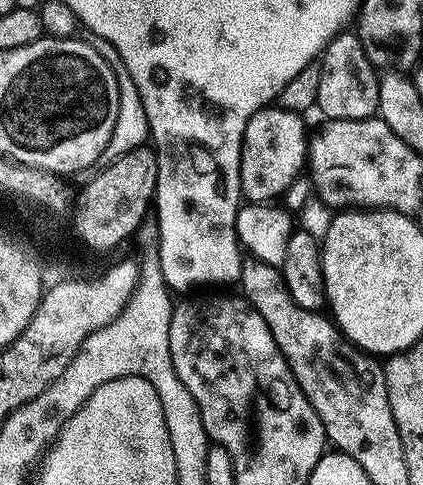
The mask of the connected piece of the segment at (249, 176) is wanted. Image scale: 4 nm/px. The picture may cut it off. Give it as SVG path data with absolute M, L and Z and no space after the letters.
M272 105L261 108L245 125L239 148L239 190L247 203L270 204L286 196L289 185L300 178L307 163L309 131L303 128L304 116L298 111L287 111Z

